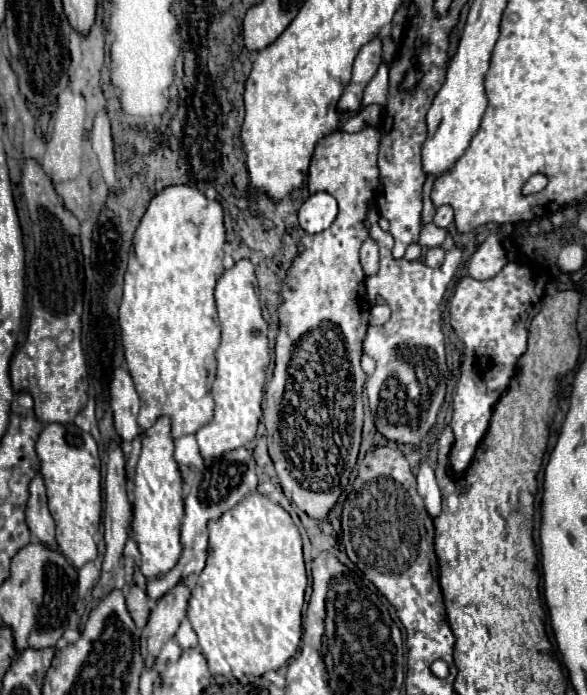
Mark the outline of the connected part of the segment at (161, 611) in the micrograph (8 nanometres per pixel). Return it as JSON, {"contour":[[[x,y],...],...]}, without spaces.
{"contour":[[[176,585],[176,589],[168,591],[152,609],[148,625],[142,629],[140,637],[140,653],[146,669],[150,669],[162,649],[162,645],[174,637],[178,625],[186,617],[190,591],[186,585]]]}

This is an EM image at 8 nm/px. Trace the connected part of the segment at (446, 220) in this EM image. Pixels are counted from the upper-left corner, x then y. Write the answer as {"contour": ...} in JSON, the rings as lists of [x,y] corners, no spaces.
{"contour":[[[444,205],[444,207],[438,207],[438,209],[436,209],[434,225],[438,225],[438,227],[448,227],[452,221],[454,221],[454,213],[452,213],[452,209],[450,209],[448,205]]]}

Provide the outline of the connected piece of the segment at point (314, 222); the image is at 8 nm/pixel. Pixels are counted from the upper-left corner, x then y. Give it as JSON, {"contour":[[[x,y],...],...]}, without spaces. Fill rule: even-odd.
{"contour":[[[314,193],[298,211],[300,227],[306,233],[320,233],[328,229],[338,215],[338,203],[330,193]]]}

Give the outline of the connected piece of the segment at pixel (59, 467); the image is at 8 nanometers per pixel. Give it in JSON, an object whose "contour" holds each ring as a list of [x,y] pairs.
{"contour":[[[50,423],[44,427],[36,441],[36,455],[40,459],[40,475],[46,485],[46,495],[48,495],[48,509],[54,517],[56,523],[56,541],[66,559],[74,563],[74,567],[82,567],[88,561],[94,561],[98,555],[94,535],[100,527],[102,519],[102,483],[101,483],[101,461],[98,455],[98,445],[92,439],[90,433],[84,433],[76,425],[60,425],[60,423]]]}

